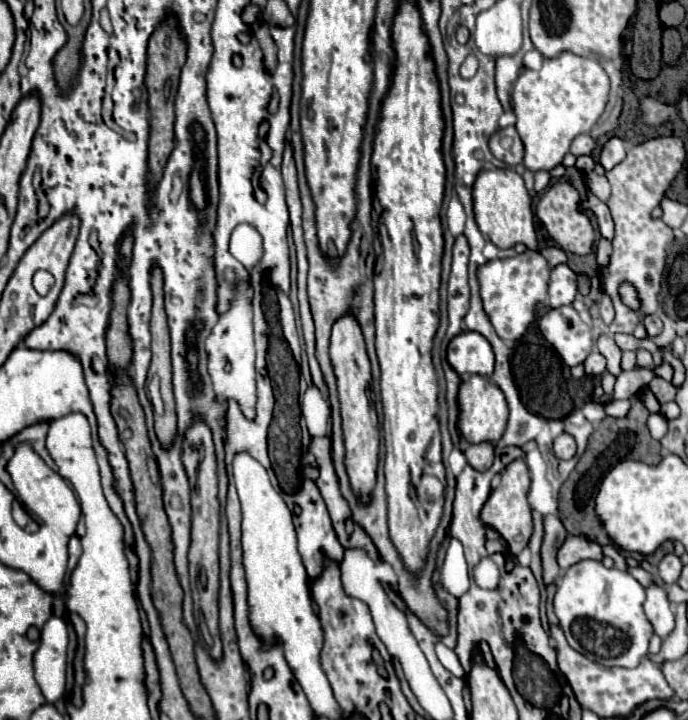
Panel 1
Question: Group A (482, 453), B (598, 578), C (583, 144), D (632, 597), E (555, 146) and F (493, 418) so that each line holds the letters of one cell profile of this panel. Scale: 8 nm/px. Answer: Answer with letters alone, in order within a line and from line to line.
A
B D
C
E
F

